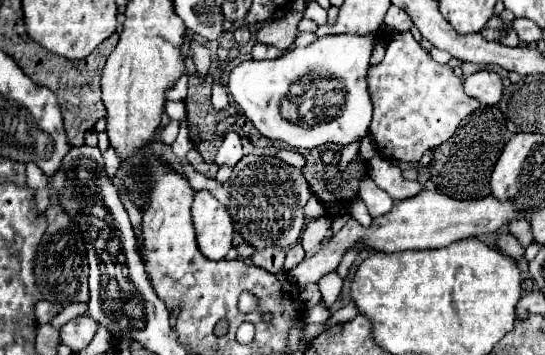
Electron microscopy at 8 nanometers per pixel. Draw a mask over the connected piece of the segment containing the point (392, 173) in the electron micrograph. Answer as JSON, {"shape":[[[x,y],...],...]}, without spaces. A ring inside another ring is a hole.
{"shape":[[[375,155],[369,159],[369,173],[375,179],[375,183],[389,193],[393,201],[403,201],[413,195],[417,195],[423,187],[419,181],[409,181],[403,177],[401,167],[393,159],[385,159],[381,155]]]}

